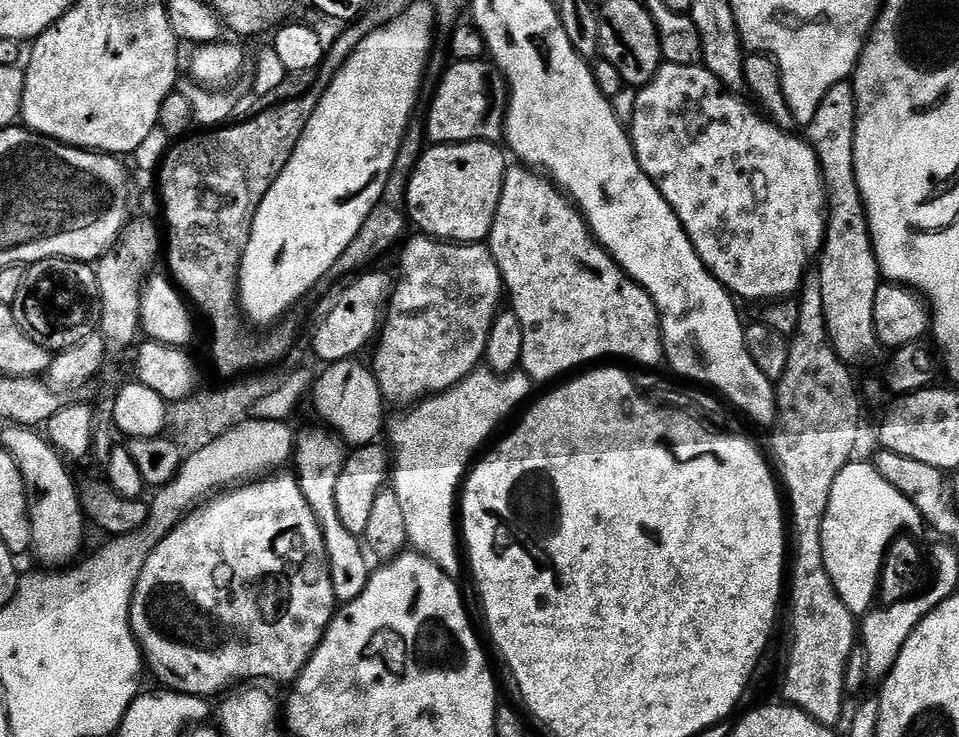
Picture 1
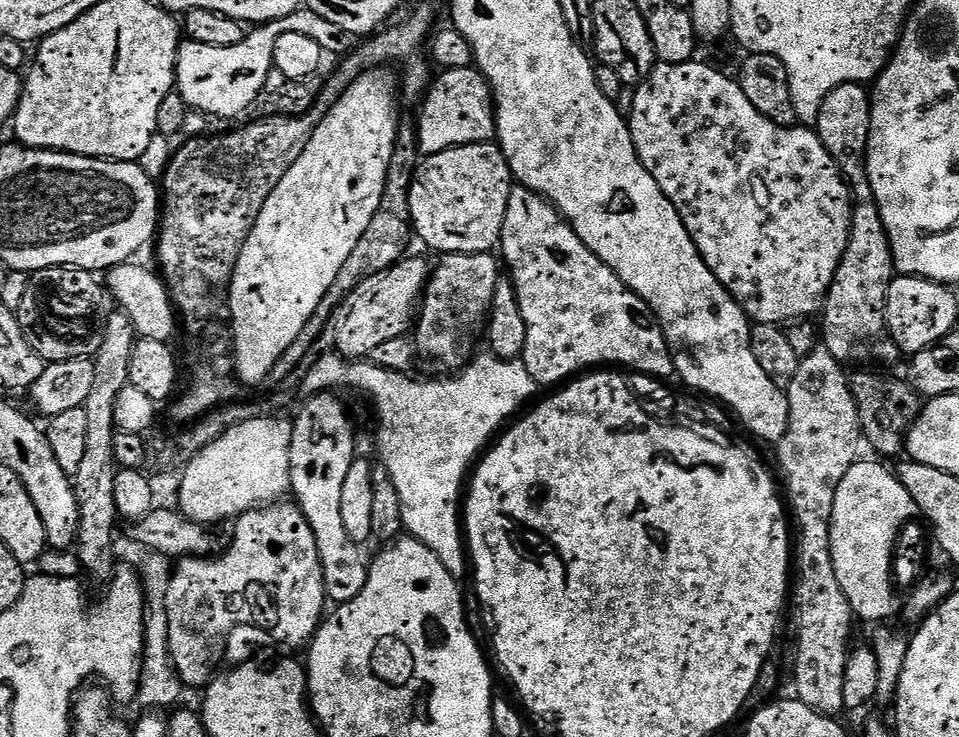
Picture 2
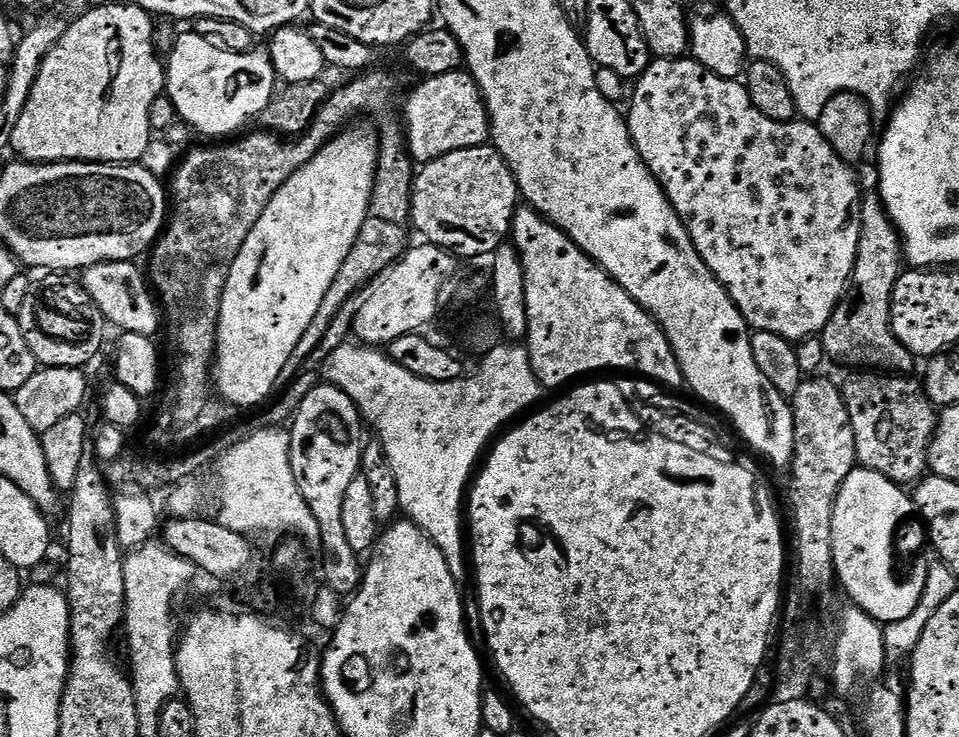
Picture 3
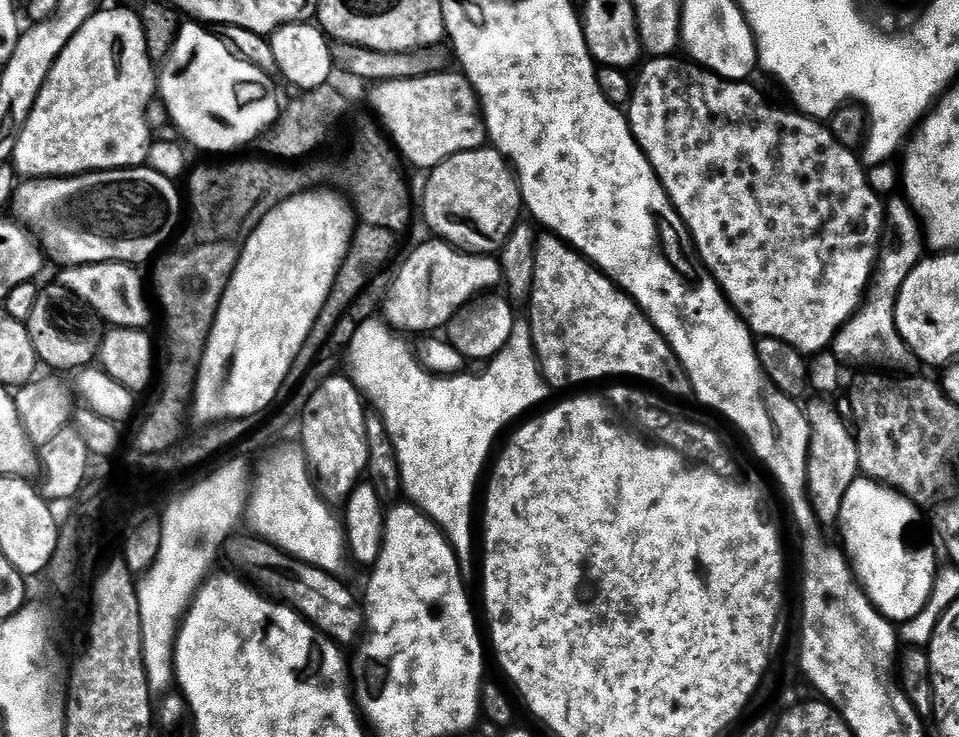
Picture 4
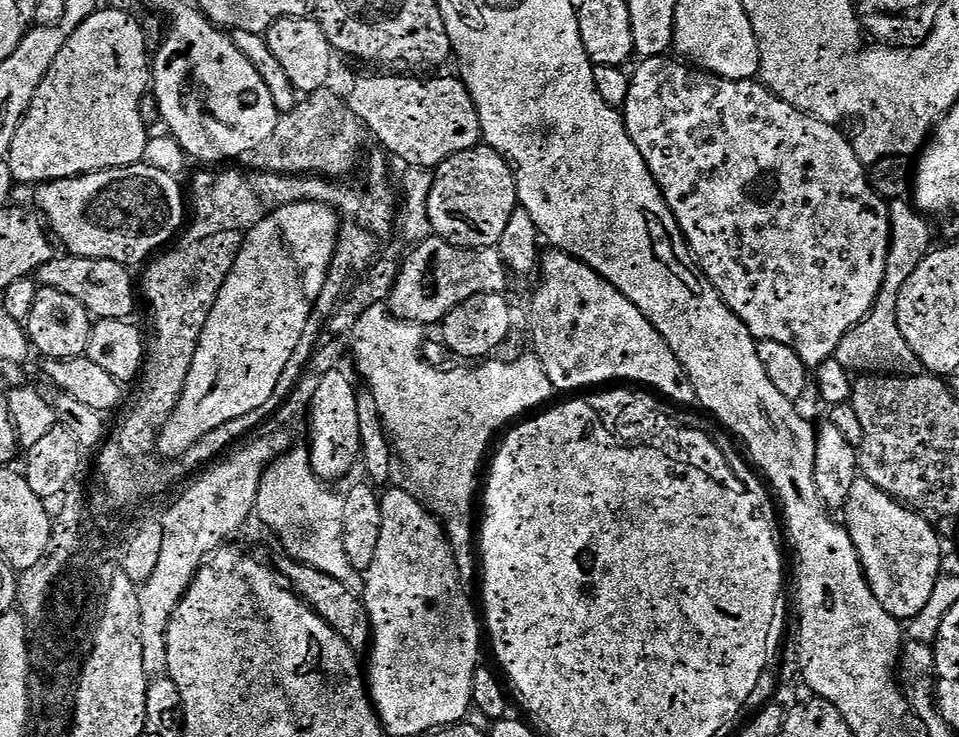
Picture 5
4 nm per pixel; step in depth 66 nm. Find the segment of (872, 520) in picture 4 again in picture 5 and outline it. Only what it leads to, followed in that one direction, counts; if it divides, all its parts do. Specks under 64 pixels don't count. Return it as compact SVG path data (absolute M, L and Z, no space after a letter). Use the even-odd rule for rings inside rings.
M863 478L854 482L842 515L868 576L868 585L874 590L874 598L882 602L886 614L895 620L913 620L930 602L936 580L942 575L937 529L911 508L892 500L878 490L878 486Z

